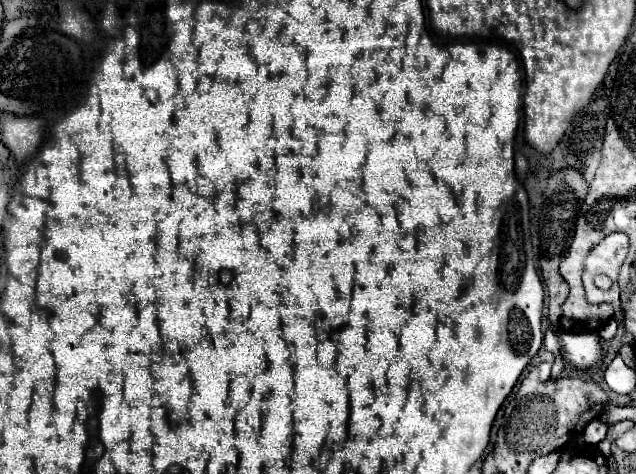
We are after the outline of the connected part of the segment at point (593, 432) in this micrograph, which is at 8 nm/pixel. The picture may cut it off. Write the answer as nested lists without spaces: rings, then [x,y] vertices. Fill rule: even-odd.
[[[594,420],[592,424],[588,424],[586,426],[586,430],[584,430],[584,442],[588,442],[588,444],[598,444],[604,436],[606,436],[606,432],[608,432],[608,428],[606,428],[606,424],[602,424],[600,420]]]

